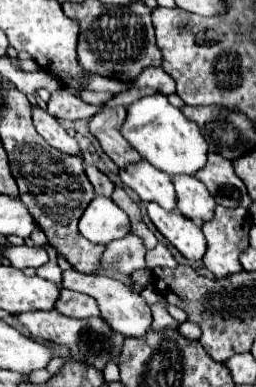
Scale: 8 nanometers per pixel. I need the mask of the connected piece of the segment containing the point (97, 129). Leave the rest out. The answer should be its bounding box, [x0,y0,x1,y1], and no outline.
[89,105,141,167]

